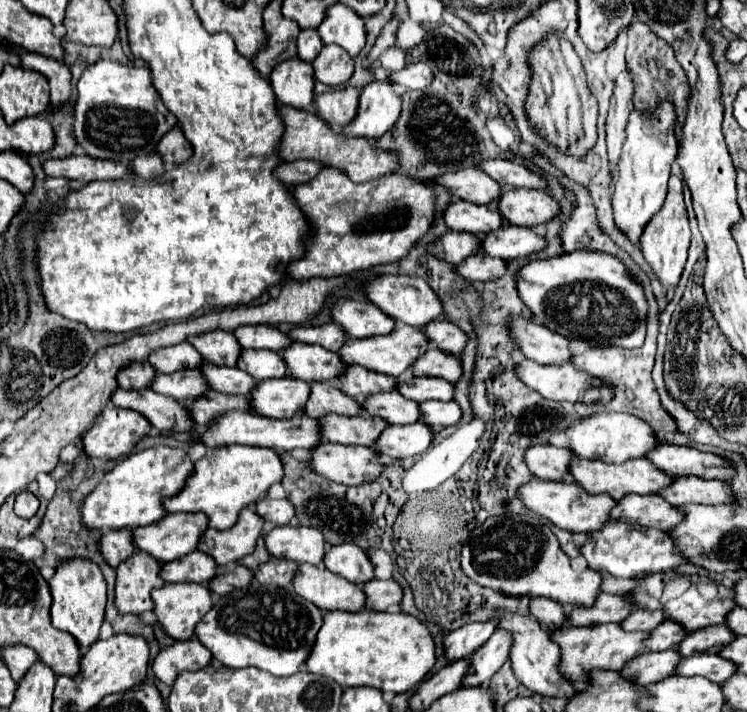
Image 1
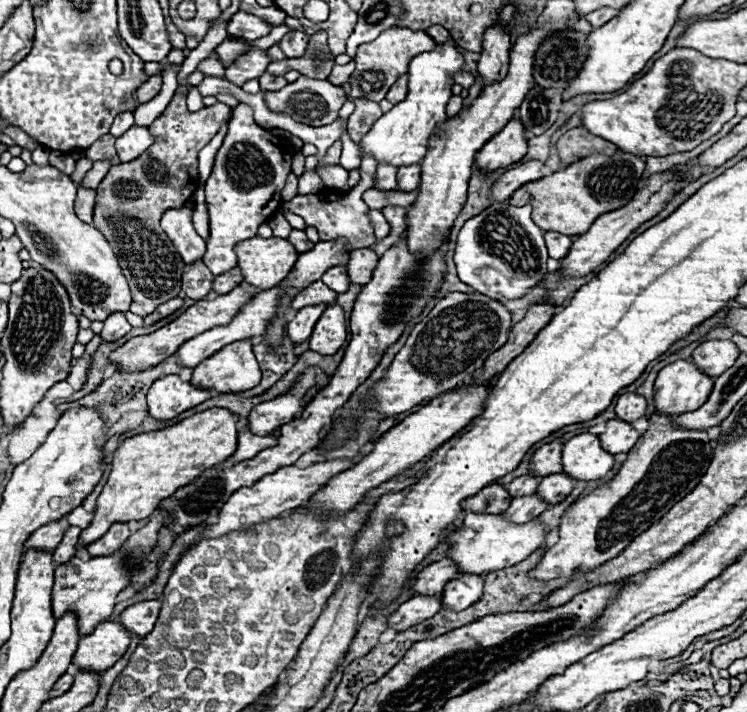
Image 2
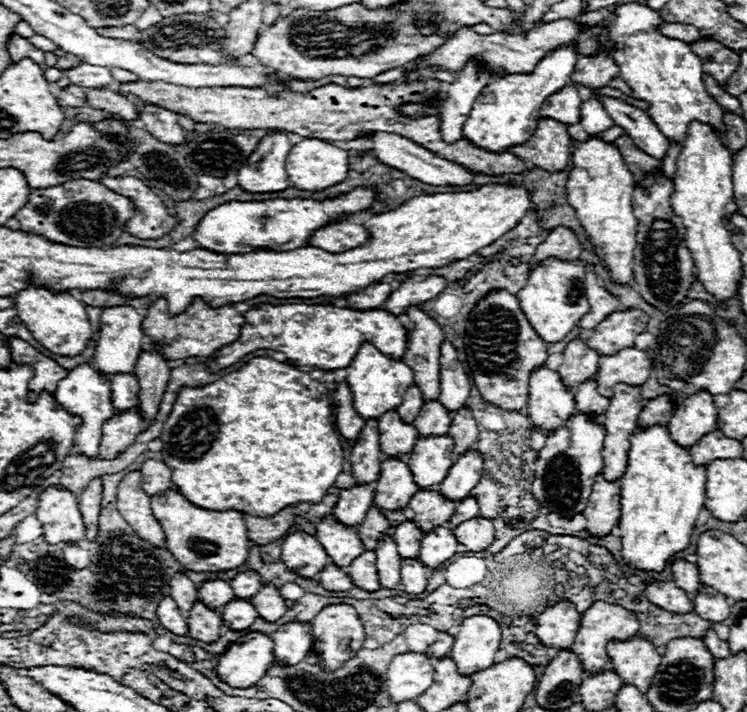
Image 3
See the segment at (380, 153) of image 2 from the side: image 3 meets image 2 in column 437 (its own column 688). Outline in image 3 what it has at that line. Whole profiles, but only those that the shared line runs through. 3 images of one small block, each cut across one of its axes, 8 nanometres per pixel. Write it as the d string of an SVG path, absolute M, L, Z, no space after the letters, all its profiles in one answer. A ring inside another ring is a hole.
M624 4L618 8L616 22L608 28L614 44L612 58L620 68L620 78L632 88L634 98L648 102L648 116L672 144L684 142L688 124L694 120L710 124L718 134L726 134L724 110L704 88L702 58L696 56L686 42L656 32L654 26L660 22L664 22L662 16L646 6Z

